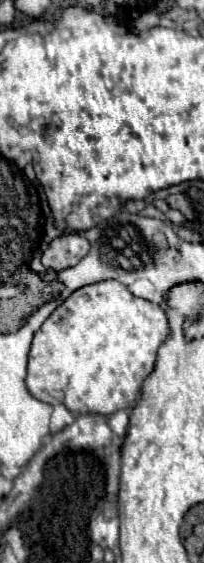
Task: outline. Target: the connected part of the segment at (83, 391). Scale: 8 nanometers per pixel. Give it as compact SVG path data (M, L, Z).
M115 279L77 289L47 317L47 321L33 337L27 371L29 393L51 405L63 403L71 413L111 415L119 409L135 405L141 393L141 383L155 365L157 349L169 335L164 303L157 305L135 297L123 283Z

